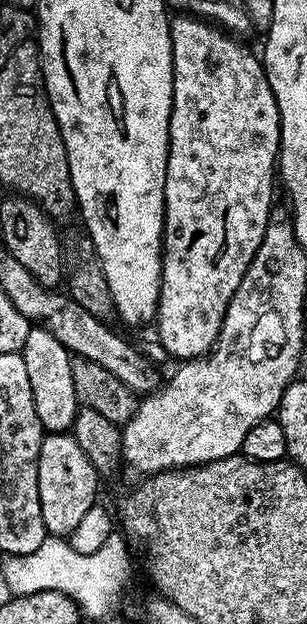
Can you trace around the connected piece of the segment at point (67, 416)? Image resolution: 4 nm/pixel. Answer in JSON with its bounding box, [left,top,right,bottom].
[22,326,78,433]

